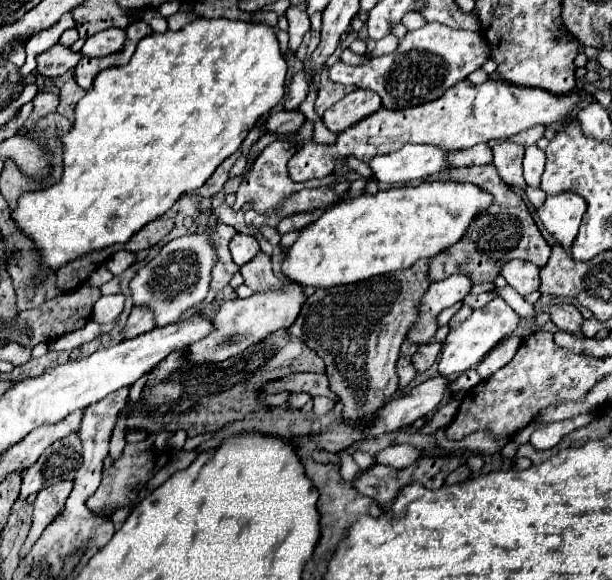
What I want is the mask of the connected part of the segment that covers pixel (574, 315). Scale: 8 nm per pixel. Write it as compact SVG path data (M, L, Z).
M553 304L553 306L547 306L547 312L549 312L553 324L559 330L567 330L567 332L579 334L583 316L579 314L579 310L575 306L571 306L571 304Z

